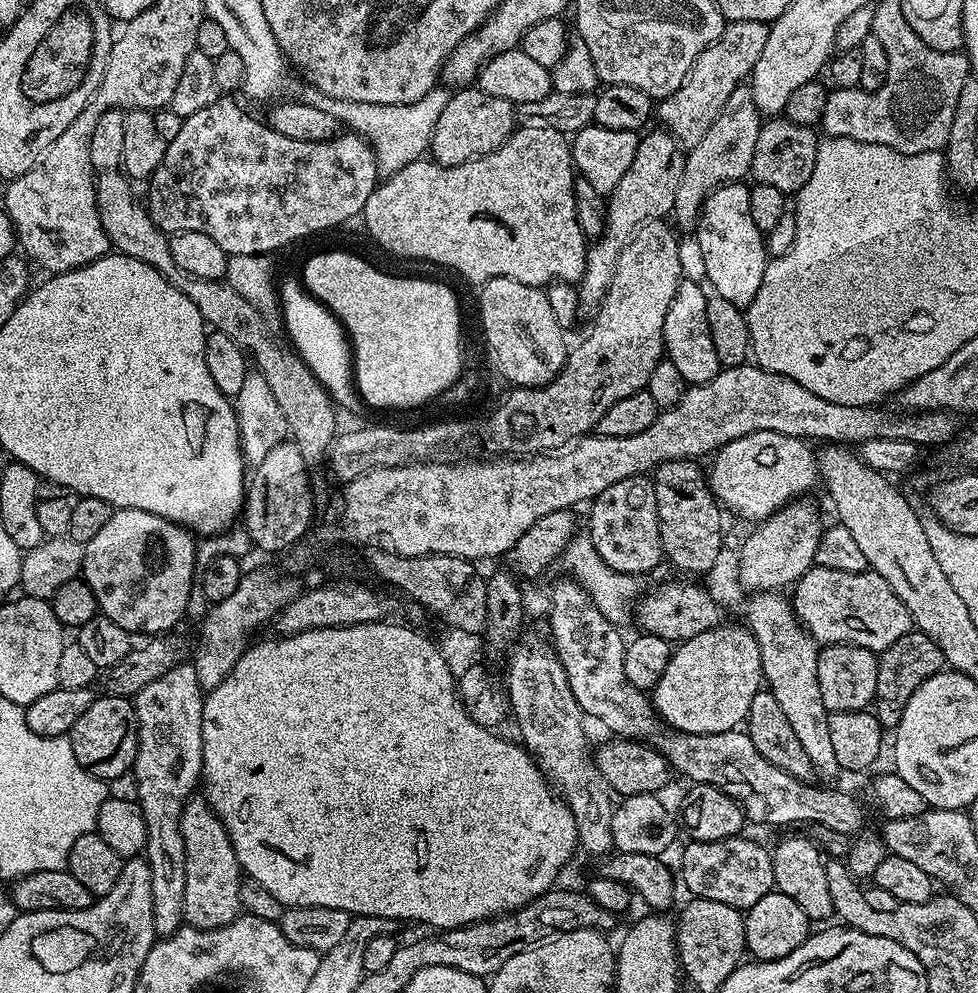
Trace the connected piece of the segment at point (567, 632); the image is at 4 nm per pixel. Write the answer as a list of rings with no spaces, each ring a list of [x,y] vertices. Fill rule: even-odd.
[[[563,578],[552,588],[552,605],[548,608],[548,624],[552,627],[551,647],[566,670],[566,678],[570,682],[570,690],[574,690],[574,698],[584,711],[585,717],[601,720],[609,728],[611,735],[625,740],[647,742],[661,752],[671,769],[689,776],[692,784],[709,784],[722,790],[730,798],[740,803],[745,817],[756,824],[800,824],[805,820],[808,824],[816,824],[820,828],[828,828],[831,832],[855,837],[861,831],[860,823],[864,816],[860,806],[848,792],[830,792],[826,788],[815,788],[815,783],[794,778],[786,770],[766,762],[762,754],[758,754],[758,746],[748,736],[747,731],[733,730],[722,734],[686,734],[668,727],[659,716],[647,695],[636,688],[626,678],[626,658],[624,657],[625,637],[620,637],[621,629],[612,624],[596,608],[596,603],[584,593],[571,579]]]

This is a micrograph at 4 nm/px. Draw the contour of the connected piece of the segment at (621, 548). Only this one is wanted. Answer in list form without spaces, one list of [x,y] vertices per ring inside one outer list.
[[[647,475],[622,478],[622,482],[614,482],[614,486],[606,486],[602,494],[591,501],[592,513],[588,516],[587,535],[598,550],[602,562],[619,572],[625,572],[637,578],[643,572],[652,572],[665,559],[664,547],[660,541],[660,519],[658,518],[658,502],[656,501],[656,485]]]

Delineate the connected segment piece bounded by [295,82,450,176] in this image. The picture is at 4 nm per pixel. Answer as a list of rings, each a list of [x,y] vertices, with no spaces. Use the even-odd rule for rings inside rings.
[[[305,82],[295,100],[306,106],[317,107],[326,114],[334,114],[343,123],[344,121],[348,123],[345,125],[361,132],[375,150],[377,171],[381,175],[389,176],[400,170],[402,166],[421,159],[429,149],[434,123],[445,109],[449,95],[447,87],[437,86],[428,91],[418,102],[386,106],[382,103],[349,102],[345,99],[333,98],[323,94],[322,90],[318,90],[313,84]]]

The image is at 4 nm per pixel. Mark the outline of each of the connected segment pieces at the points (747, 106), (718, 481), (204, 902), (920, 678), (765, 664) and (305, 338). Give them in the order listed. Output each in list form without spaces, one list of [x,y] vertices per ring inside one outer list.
[[[738,87],[734,94],[730,94],[730,98],[726,98],[726,106],[722,106],[718,118],[714,118],[710,130],[706,130],[702,142],[687,149],[682,178],[678,182],[678,194],[674,194],[671,211],[671,215],[676,216],[682,227],[695,229],[704,197],[710,195],[715,188],[743,181],[744,175],[747,177],[751,173],[754,146],[758,142],[761,123],[762,117],[754,106],[751,87]]]
[[[770,430],[746,434],[734,442],[724,444],[715,453],[716,461],[712,464],[712,472],[710,468],[707,473],[708,482],[712,485],[712,493],[729,513],[737,512],[742,519],[752,520],[751,522],[764,520],[785,504],[808,494],[808,491],[818,484],[817,453],[811,452],[807,447],[811,448],[799,436],[774,434]]]
[[[193,795],[182,810],[180,823],[186,846],[186,902],[185,925],[194,928],[221,928],[234,922],[241,915],[240,863],[234,854],[234,846],[226,834],[226,826],[216,816],[203,795]]]
[[[918,630],[907,632],[894,646],[890,646],[878,656],[878,686],[874,701],[874,715],[878,718],[880,727],[885,730],[895,730],[898,722],[902,722],[902,710],[906,710],[906,702],[910,702],[910,694],[926,682],[935,672],[945,667],[946,661],[942,650],[926,634]]]
[[[758,592],[747,597],[748,605],[744,612],[748,615],[746,627],[752,631],[754,638],[758,642],[758,654],[762,658],[762,670],[764,671],[763,683],[778,698],[778,707],[782,709],[782,714],[786,714],[786,722],[790,722],[790,727],[794,729],[794,734],[798,737],[798,742],[802,742],[802,748],[810,757],[813,769],[824,776],[841,775],[841,768],[838,766],[838,758],[834,758],[834,745],[830,739],[830,713],[826,706],[822,706],[822,690],[818,687],[818,654],[821,645],[816,643],[816,639],[804,629],[800,623],[796,612],[792,608],[792,601],[787,595],[775,592]]]
[[[296,277],[288,278],[278,290],[280,314],[284,316],[284,324],[291,338],[290,341],[296,349],[297,355],[301,356],[318,378],[319,382],[328,391],[328,395],[339,409],[344,409],[352,414],[365,411],[365,404],[360,399],[356,389],[354,358],[351,354],[351,343],[343,324],[323,303],[310,292],[306,291],[303,283]]]

